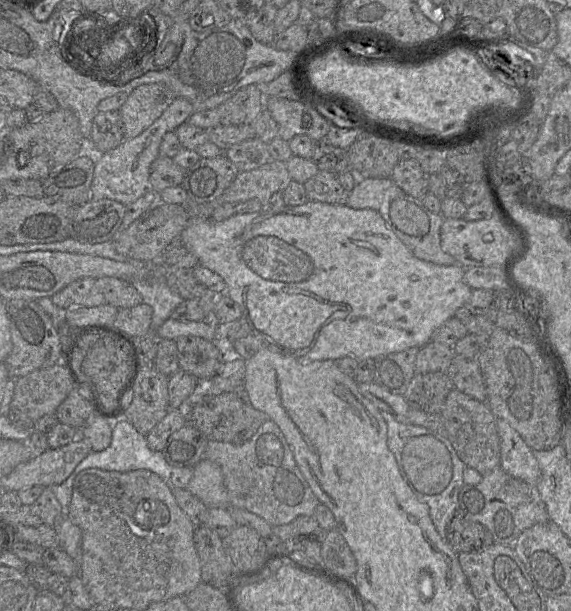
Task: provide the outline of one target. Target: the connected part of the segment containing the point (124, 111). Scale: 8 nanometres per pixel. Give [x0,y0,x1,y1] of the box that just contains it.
[119,84,175,138]

